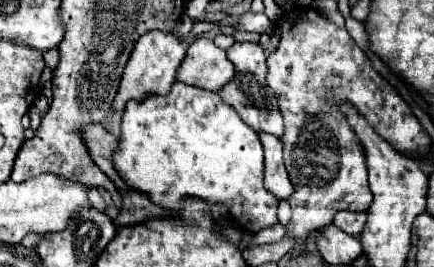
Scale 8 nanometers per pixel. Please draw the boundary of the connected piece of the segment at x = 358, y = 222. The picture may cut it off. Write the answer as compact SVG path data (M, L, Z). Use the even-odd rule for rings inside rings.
M340 211L336 217L334 217L334 225L336 227L340 227L340 229L344 229L348 235L354 235L354 237L358 237L360 235L360 231L364 229L364 225L366 225L366 213L362 211L362 213L350 213L350 211Z

